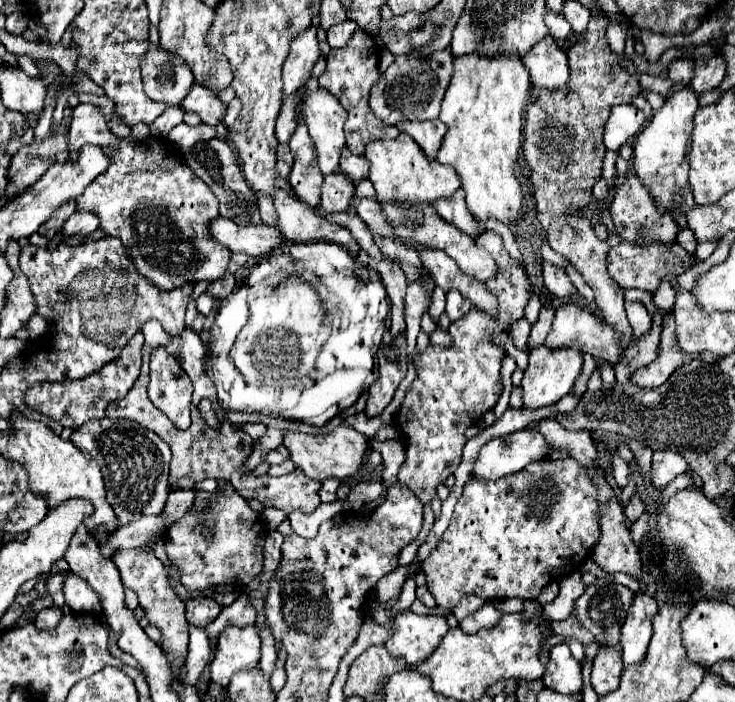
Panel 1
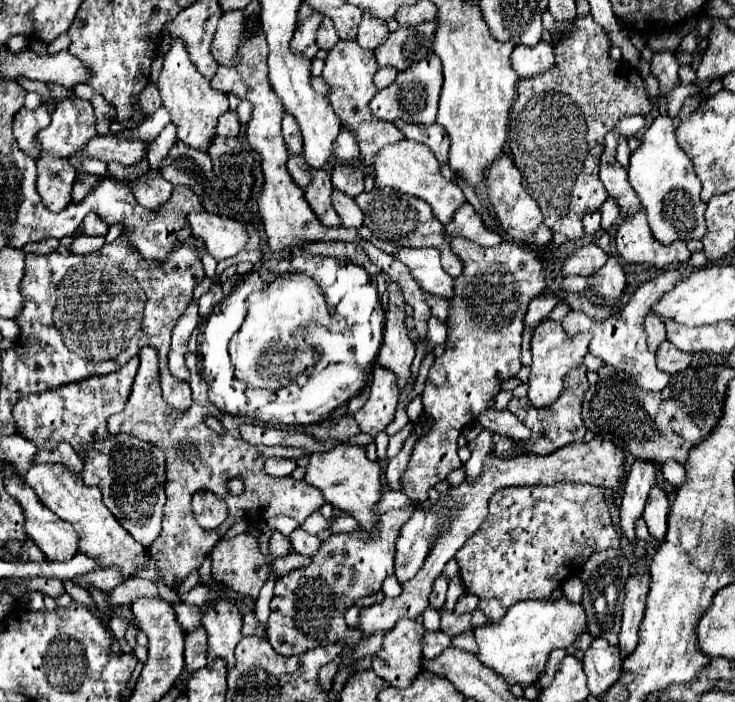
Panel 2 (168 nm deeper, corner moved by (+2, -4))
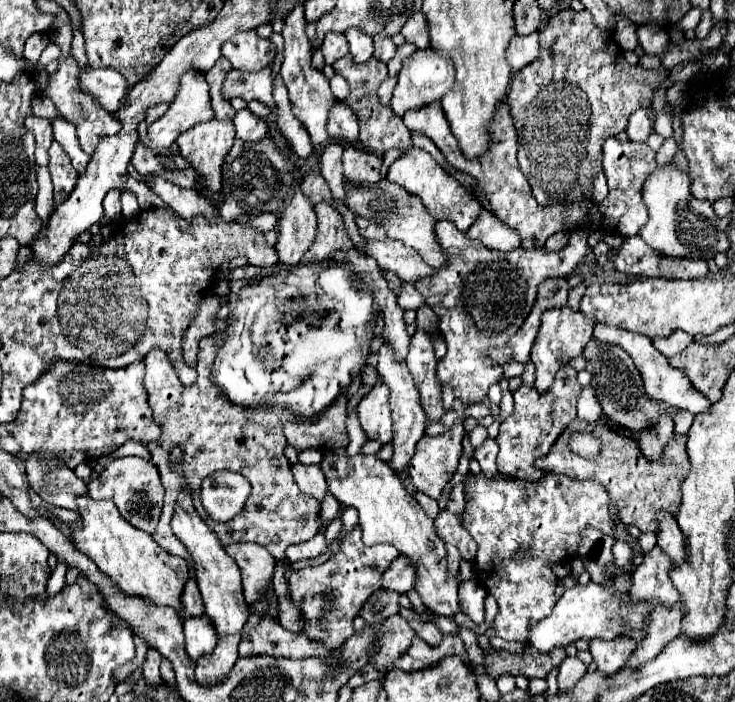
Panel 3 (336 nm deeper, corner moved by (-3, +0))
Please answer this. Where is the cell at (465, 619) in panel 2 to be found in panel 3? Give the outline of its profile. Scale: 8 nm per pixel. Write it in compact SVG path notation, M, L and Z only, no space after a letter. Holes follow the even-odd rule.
M326 455L320 463L326 475L328 491L346 507L354 507L360 513L362 541L372 547L376 543L390 543L404 555L410 565L414 565L418 581L414 589L422 597L426 609L436 615L452 617L458 605L458 577L456 583L450 583L448 565L446 565L446 547L444 541L436 535L434 521L424 513L424 509L412 499L404 489L402 479L378 457L374 455Z

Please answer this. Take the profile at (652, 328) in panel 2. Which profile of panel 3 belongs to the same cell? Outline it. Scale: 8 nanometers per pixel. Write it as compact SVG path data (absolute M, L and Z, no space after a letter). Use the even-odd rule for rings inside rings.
M674 331L674 333L672 333L670 337L666 337L666 339L654 339L654 347L656 347L662 355L666 355L668 359L674 357L674 355L678 355L680 351L684 351L690 343L692 343L692 335L688 335L688 333L684 333L684 331Z

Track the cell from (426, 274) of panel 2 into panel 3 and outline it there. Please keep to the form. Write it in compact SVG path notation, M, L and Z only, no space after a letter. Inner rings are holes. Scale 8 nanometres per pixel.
M386 239L386 241L366 241L362 247L356 247L356 251L366 253L378 261L378 267L382 271L394 271L402 281L418 281L422 277L430 277L434 271L430 265L414 253L414 249L406 249L400 241Z

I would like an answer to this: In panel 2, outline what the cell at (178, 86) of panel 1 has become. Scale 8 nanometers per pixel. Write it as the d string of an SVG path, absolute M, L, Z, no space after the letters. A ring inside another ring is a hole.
M151 81L151 83L141 91L141 95L139 95L139 103L141 103L145 115L151 115L151 113L155 113L155 111L161 107L161 95L159 95L159 87L157 87L157 83Z

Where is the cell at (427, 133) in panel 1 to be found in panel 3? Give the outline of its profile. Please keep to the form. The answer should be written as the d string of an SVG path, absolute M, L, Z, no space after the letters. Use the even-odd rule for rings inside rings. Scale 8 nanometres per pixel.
M500 101L496 111L498 113L488 123L490 149L474 159L468 159L462 155L462 151L456 143L456 137L450 131L446 115L442 113L440 103L430 103L420 109L410 109L402 119L410 131L420 131L420 133L428 135L452 167L478 179L478 183L482 185L482 191L492 207L492 213L502 223L506 223L514 231L518 231L518 235L522 237L522 249L532 249L532 247L544 245L550 235L564 231L566 225L574 225L576 231L586 231L588 223L590 223L590 227L596 231L610 229L610 233L622 235L622 237L632 237L642 229L642 225L646 225L648 213L646 213L646 205L642 201L642 185L644 185L646 177L650 175L650 171L654 171L654 167L656 167L656 153L646 143L634 143L634 141L620 143L614 137L610 137L604 143L602 164L604 173L608 175L608 197L604 201L598 203L592 197L588 197L588 199L574 201L572 205L560 203L556 207L540 207L530 191L526 177L522 175L522 171L518 167L518 161L516 161L518 137L516 137L510 105L506 101Z

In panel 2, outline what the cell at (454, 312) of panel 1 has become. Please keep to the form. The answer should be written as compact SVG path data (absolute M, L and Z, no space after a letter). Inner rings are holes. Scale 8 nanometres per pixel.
M425 295L427 301L429 301L429 307L431 307L431 313L435 317L439 317L443 323L447 323L447 317L449 317L449 301L443 299L443 297L435 297L435 295Z

